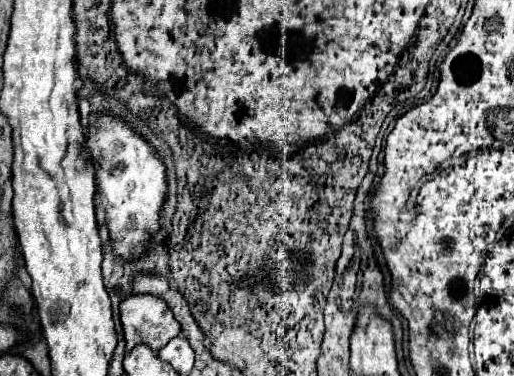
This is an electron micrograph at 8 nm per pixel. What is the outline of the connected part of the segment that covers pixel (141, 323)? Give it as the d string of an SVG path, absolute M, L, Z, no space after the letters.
M132 294L124 298L120 302L120 322L124 328L126 352L138 344L146 344L158 352L168 340L180 334L172 310L152 294Z

